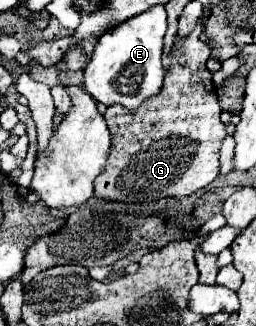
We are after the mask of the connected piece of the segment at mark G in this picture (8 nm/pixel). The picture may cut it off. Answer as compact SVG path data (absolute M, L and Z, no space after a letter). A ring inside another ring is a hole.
M202 20L198 22L196 30L178 40L170 52L172 68L166 72L162 92L156 98L150 98L140 104L138 110L124 110L122 106L110 106L106 112L106 124L112 134L112 148L108 154L108 164L104 166L102 174L94 182L94 194L104 200L122 200L122 202L152 202L158 198L184 198L190 196L208 184L212 184L220 174L218 152L222 140L228 136L226 126L220 122L220 104L218 94L212 84L212 74L208 74L206 60L210 58L210 46L200 42ZM178 58L186 58L186 66L178 64Z

